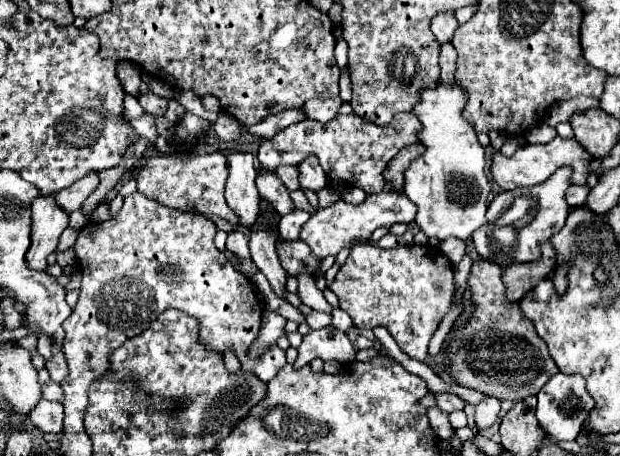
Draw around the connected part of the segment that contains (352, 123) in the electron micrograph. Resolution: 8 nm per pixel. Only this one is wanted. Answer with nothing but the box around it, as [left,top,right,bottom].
[257,113,421,193]

